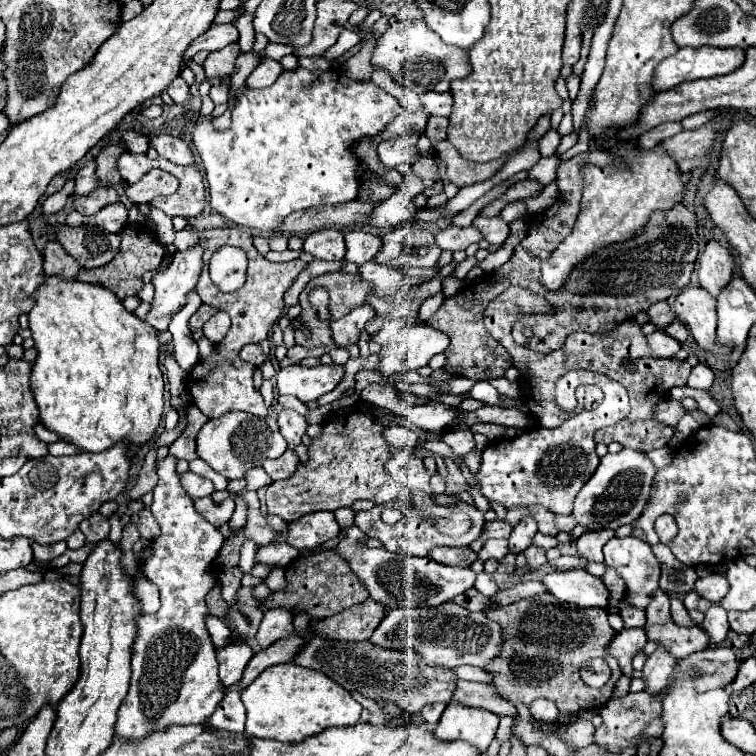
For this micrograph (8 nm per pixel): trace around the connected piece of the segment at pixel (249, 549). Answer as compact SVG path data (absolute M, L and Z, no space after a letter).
M246 540L246 542L242 544L238 566L242 568L242 572L244 572L244 574L248 574L248 572L250 572L250 568L254 566L254 554L256 554L256 550L258 550L258 546L256 546L252 540Z

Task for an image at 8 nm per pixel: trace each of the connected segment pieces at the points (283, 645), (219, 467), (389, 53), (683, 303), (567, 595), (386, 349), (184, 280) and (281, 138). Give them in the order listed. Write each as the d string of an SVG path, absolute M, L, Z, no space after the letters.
M292 634L292 636L288 636L288 638L282 638L282 640L274 642L274 644L268 646L266 650L260 650L258 654L254 654L254 656L250 658L248 666L244 668L244 674L242 674L240 682L238 682L238 684L240 684L240 690L244 690L246 686L250 686L250 684L258 678L258 674L260 674L262 670L266 670L268 666L282 664L282 662L290 662L290 660L296 656L296 652L300 650L302 644L304 644L304 638Z
M228 412L218 420L208 420L196 438L198 456L208 462L218 474L226 476L228 480L244 478L250 468L262 466L268 458L280 458L288 442L278 430L278 422L274 416L250 416L248 412Z
M424 20L394 22L386 30L386 34L378 38L370 64L372 64L372 68L386 70L392 76L392 80L400 86L410 86L410 84L428 86L428 84L432 84L432 86L436 86L438 92L448 90L452 80L466 78L470 72L468 52L458 46L444 44L436 32L426 28Z
M688 286L688 290L674 298L672 308L692 332L700 348L712 354L726 354L726 348L716 344L716 300L706 290Z
M554 570L544 576L542 584L546 592L568 604L578 604L584 608L590 606L606 608L610 604L610 594L604 582L588 574L586 570L564 570L564 572Z
M426 324L420 326L406 326L398 332L398 336L392 338L392 342L388 342L386 346L382 346L382 350L378 352L378 368L376 374L380 376L392 376L392 374L404 374L408 370L420 370L424 366L428 366L430 358L444 352L450 344L450 338L434 328L428 328Z
M192 246L186 252L176 252L168 270L154 276L154 302L146 318L154 330L164 332L170 318L186 304L186 296L196 288L202 272L202 246Z
M284 70L272 86L240 94L228 130L214 130L210 118L200 118L196 122L194 144L206 168L206 180L210 180L212 208L238 226L270 232L280 228L282 220L296 210L356 200L360 188L356 178L358 158L350 152L350 144L364 136L376 136L382 132L382 128L398 116L400 110L402 106L398 100L372 82L354 82L334 70Z

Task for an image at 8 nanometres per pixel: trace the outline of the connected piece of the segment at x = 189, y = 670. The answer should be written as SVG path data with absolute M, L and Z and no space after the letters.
M166 456L160 460L158 466L158 486L154 488L154 502L152 502L152 514L158 520L162 534L154 540L152 548L154 554L144 560L142 570L144 574L160 588L160 610L156 614L140 614L138 618L138 636L132 646L132 680L130 690L126 698L122 700L122 706L118 710L116 720L116 738L122 742L134 742L142 740L154 732L164 732L170 726L186 726L186 724L200 724L208 720L208 716L216 710L218 702L224 696L224 686L218 680L218 662L216 662L216 648L212 644L212 638L204 626L204 618L208 614L208 608L204 606L204 596L210 592L210 588L218 582L212 572L212 560L216 552L220 550L224 536L218 528L214 528L210 522L206 522L186 496L186 492L180 486L180 478L176 474L176 458Z

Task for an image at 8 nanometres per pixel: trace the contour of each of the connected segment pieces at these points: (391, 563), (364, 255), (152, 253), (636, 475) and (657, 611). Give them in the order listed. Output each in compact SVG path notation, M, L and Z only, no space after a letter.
M356 524L340 528L344 538L338 542L336 552L350 564L350 570L362 580L370 598L386 608L400 606L436 606L452 600L474 586L476 574L470 568L442 566L430 558L408 558L402 554L386 552L384 548L366 546L366 534Z
M362 230L346 232L344 240L346 240L346 256L344 258L358 266L364 262L370 262L376 256L376 252L380 250L380 238L374 234L362 232Z
M128 226L124 230L126 232L122 232L122 250L110 264L106 264L106 268L96 268L96 270L82 268L78 272L78 280L102 284L102 286L110 288L118 298L126 298L126 296L138 294L142 290L142 286L144 286L142 274L148 272L148 270L154 270L162 262L162 256L164 256L156 236L146 226Z
M622 448L618 454L606 454L600 460L596 472L574 498L574 508L570 516L576 520L578 526L584 526L586 530L616 530L618 526L632 524L646 506L654 472L656 468L644 452Z
M662 590L652 596L650 606L646 608L646 616L648 622L644 630L648 640L666 648L666 652L670 652L674 658L684 658L692 652L704 650L710 644L706 632L700 626L680 628L678 624L674 624L670 616L668 594Z

